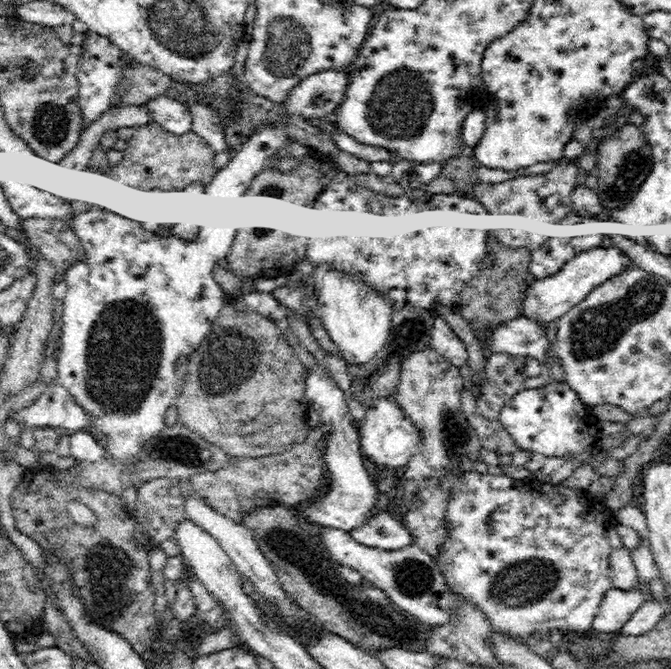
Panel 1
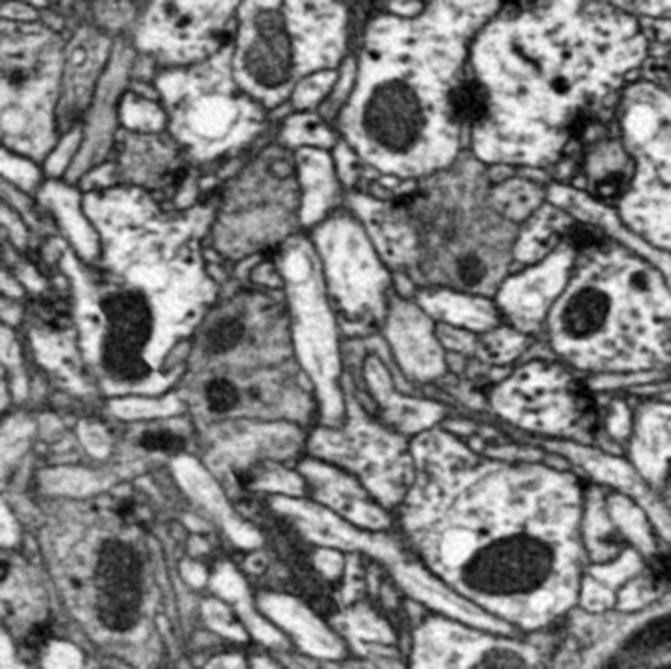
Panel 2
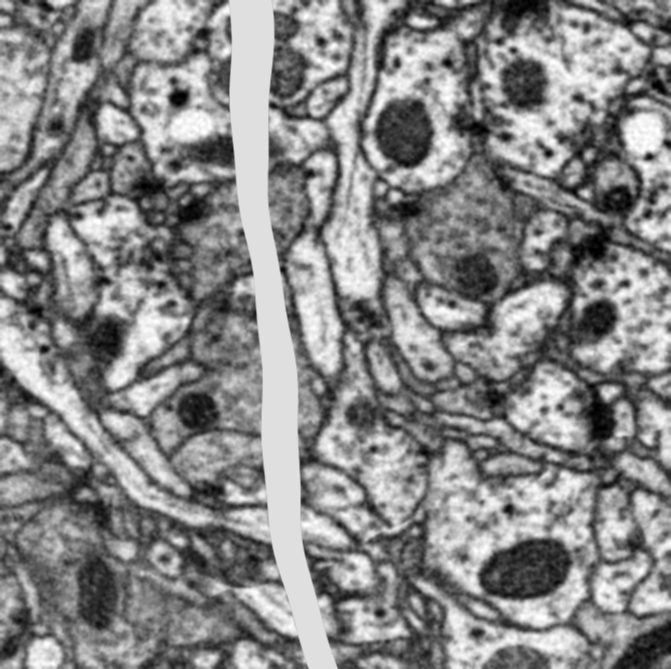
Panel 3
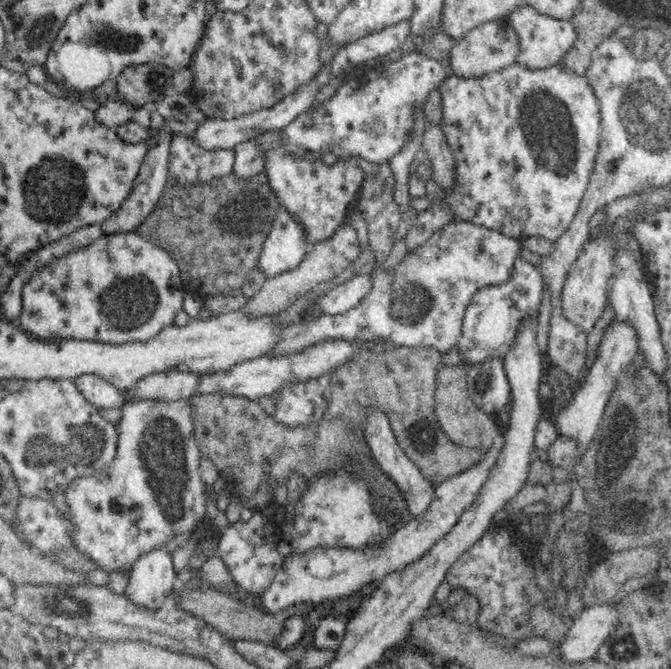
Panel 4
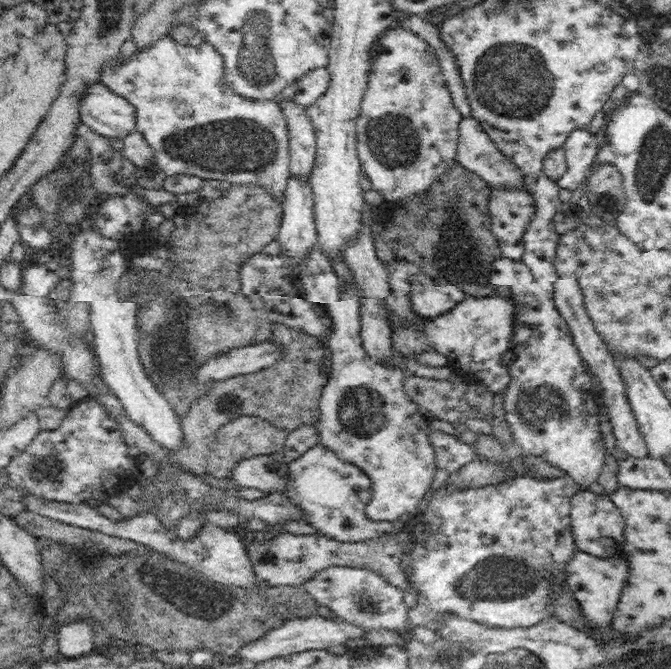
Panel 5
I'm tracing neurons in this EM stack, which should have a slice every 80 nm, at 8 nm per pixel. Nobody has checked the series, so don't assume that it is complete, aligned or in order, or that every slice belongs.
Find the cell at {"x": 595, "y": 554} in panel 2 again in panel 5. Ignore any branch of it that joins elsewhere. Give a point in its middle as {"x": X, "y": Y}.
{"x": 599, "y": 528}

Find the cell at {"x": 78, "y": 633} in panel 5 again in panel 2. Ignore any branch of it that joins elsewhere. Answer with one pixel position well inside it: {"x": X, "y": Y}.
{"x": 62, "y": 661}

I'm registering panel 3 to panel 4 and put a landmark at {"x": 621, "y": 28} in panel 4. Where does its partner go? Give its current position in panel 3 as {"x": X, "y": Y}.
{"x": 605, "y": 661}

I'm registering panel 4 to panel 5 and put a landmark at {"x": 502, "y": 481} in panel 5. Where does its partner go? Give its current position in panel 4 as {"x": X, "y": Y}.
{"x": 456, "y": 155}

